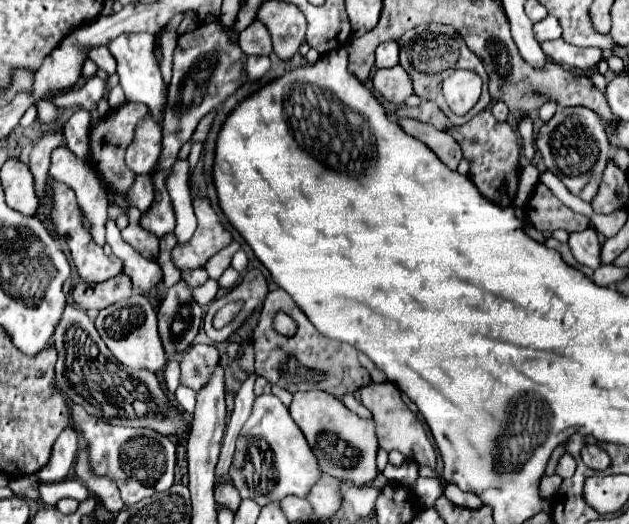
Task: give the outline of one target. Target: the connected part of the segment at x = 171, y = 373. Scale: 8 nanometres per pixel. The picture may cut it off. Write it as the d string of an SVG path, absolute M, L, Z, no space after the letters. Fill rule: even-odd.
M169 360L163 368L163 382L165 382L165 390L169 396L175 396L175 390L179 386L179 362L177 360Z

